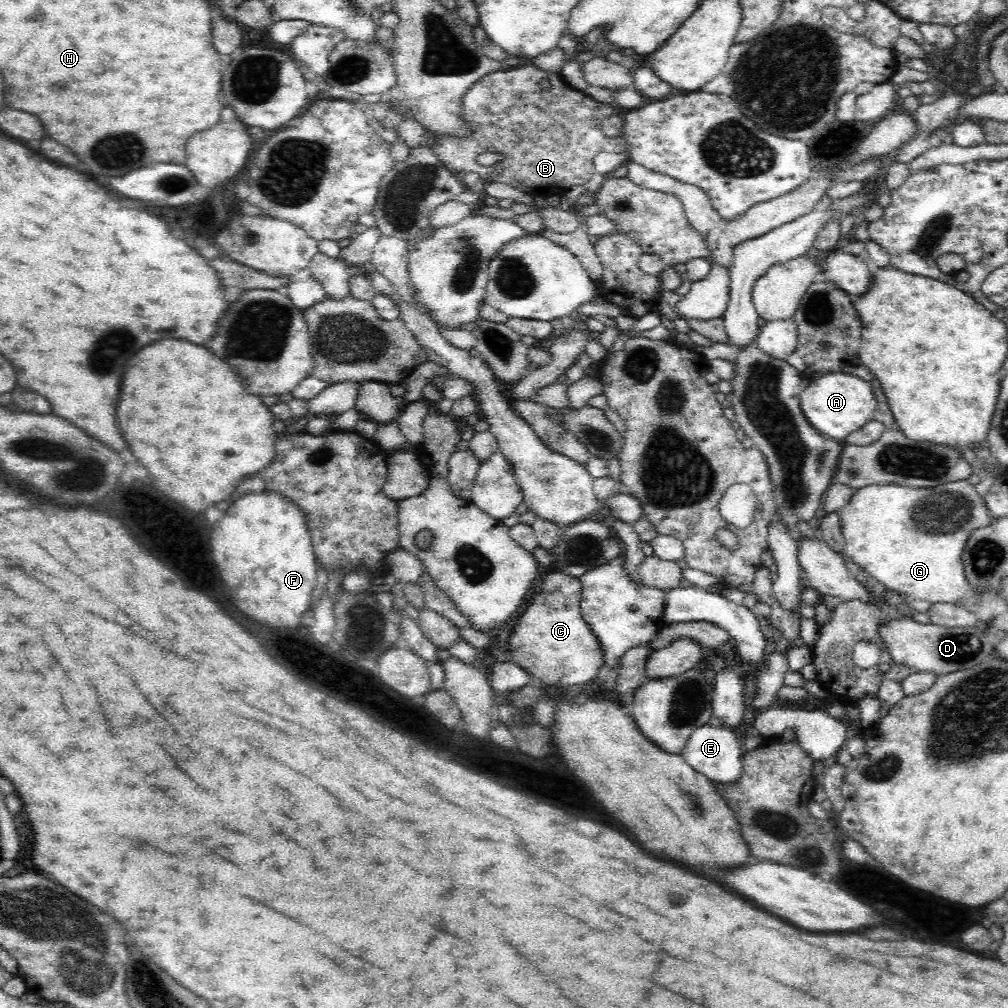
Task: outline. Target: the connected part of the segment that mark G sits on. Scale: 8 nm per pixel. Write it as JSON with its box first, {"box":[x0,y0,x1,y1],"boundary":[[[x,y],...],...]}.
{"box":[840,479,993,604],"boundary":[[[968,479],[953,480],[939,484],[934,488],[910,488],[907,486],[900,486],[897,484],[871,484],[870,486],[864,486],[859,488],[840,510],[841,528],[843,538],[845,539],[845,547],[842,553],[844,558],[851,560],[856,565],[859,565],[864,571],[866,571],[874,579],[882,583],[883,586],[890,592],[896,592],[911,600],[928,601],[929,603],[950,603],[959,604],[965,603],[971,596],[970,584],[966,578],[963,564],[963,553],[970,539],[970,536],[980,528],[987,528],[992,524],[993,517],[988,512],[986,501],[977,491],[974,485],[968,482]]]}

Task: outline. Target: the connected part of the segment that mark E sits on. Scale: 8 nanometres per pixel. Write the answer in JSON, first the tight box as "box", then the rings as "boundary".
{"box":[679,721,743,784],"boundary":[[[716,721],[708,722],[691,732],[688,742],[679,752],[686,762],[702,775],[708,777],[714,783],[728,784],[736,782],[743,771],[742,744],[738,742],[732,728],[724,726]]]}

